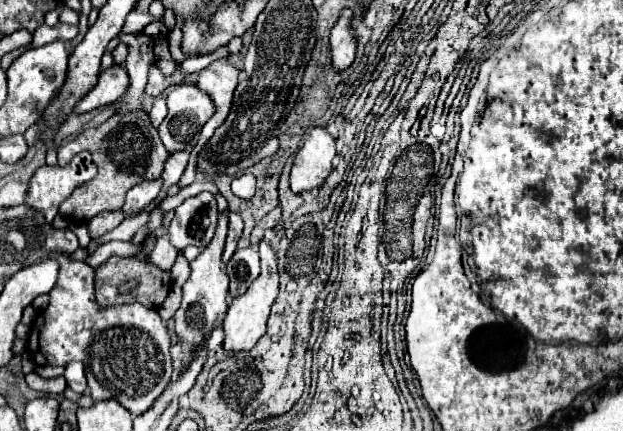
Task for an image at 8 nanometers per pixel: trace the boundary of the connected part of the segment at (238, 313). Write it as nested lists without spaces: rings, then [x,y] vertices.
[[[260,243],[260,257],[262,257],[262,275],[258,283],[254,283],[242,297],[236,297],[232,301],[222,321],[222,329],[224,329],[222,347],[226,353],[250,351],[256,345],[256,341],[266,333],[266,321],[270,315],[270,307],[278,295],[278,267],[276,267],[276,253],[268,243]]]

